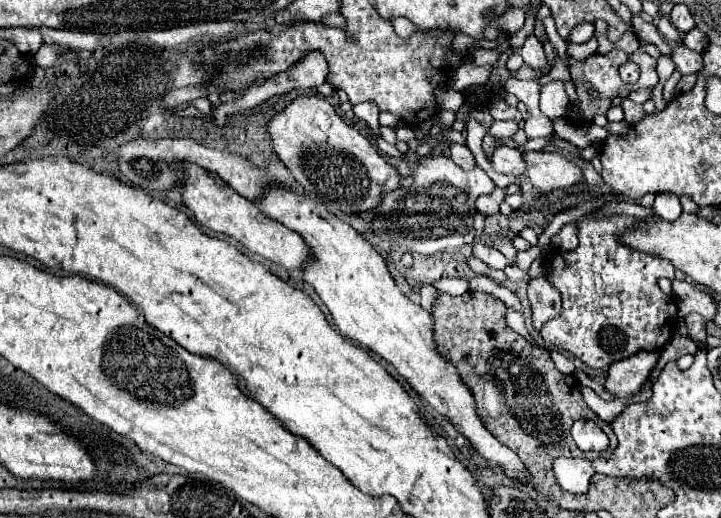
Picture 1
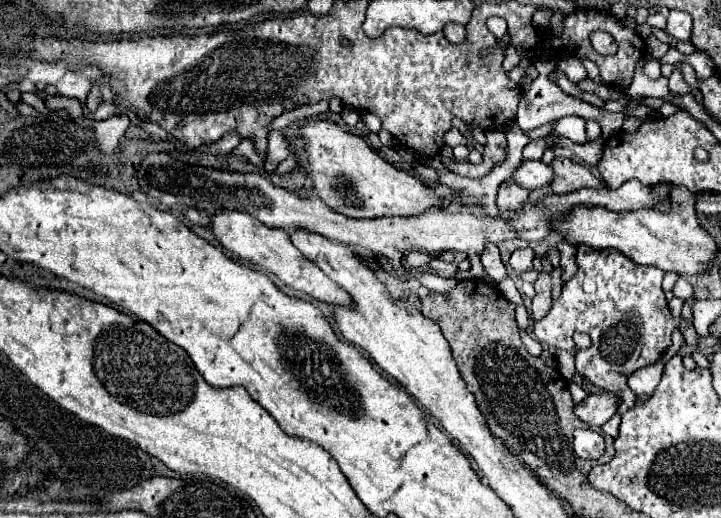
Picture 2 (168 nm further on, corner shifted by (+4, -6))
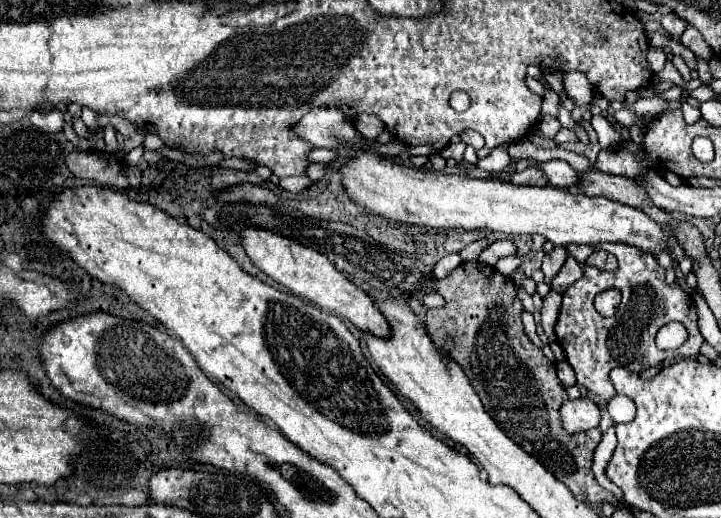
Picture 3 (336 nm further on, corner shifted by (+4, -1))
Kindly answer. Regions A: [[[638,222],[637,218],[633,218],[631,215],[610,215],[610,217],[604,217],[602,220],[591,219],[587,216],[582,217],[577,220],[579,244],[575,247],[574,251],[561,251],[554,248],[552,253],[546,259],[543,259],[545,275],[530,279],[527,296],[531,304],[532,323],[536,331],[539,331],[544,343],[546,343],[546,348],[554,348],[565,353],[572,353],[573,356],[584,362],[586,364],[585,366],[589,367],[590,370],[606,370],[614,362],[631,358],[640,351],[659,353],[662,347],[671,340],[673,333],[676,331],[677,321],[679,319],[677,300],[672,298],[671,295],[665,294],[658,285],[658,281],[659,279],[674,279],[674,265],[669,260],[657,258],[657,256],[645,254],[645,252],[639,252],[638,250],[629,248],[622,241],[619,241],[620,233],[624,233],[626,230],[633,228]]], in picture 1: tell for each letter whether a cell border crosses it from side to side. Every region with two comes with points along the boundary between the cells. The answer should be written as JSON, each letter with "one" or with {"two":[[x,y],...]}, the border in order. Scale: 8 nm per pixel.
{"A":{"two":[[545,275],[560,295],[561,309],[539,331]]}}

